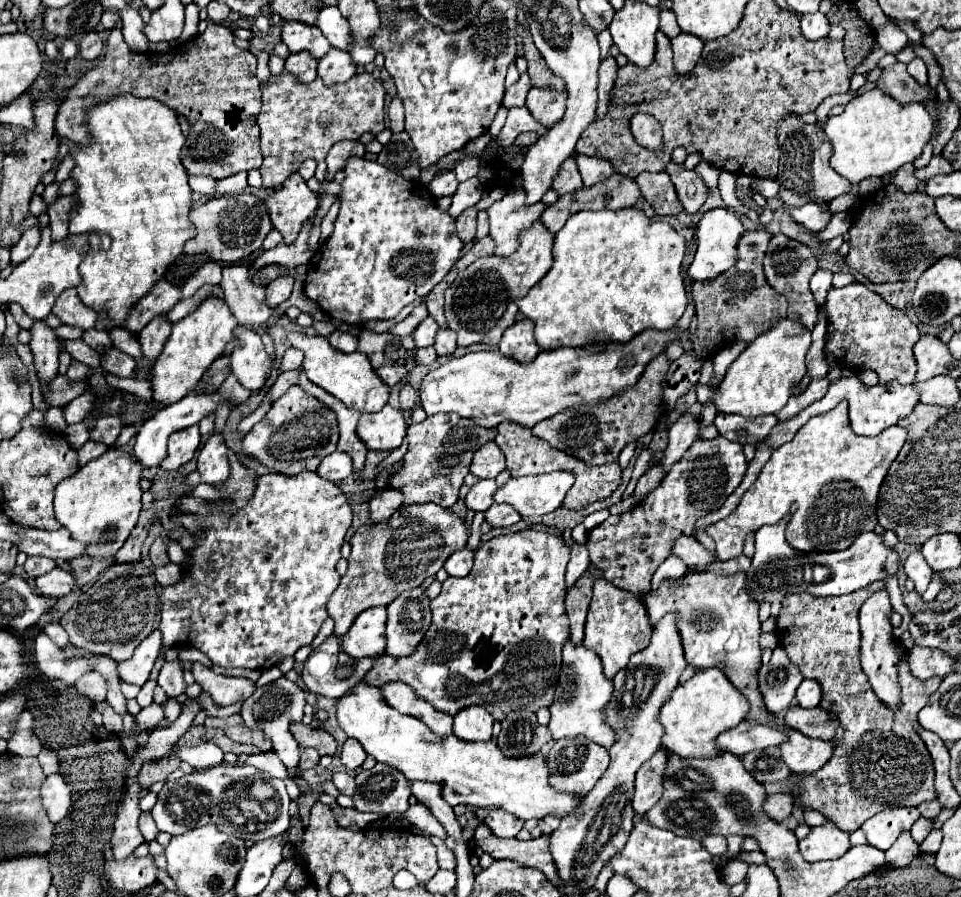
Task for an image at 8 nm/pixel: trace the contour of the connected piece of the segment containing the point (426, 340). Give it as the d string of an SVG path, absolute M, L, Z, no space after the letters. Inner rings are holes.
M427 316L423 322L419 322L419 326L411 334L411 338L415 340L415 348L431 346L435 342L437 330L439 330L439 326L437 326L437 322L431 316Z

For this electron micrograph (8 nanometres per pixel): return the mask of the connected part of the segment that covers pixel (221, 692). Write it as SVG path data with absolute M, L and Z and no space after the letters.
M193 664L191 668L195 682L211 694L215 706L225 708L237 702L247 700L255 690L255 682L251 682L249 678L233 678L233 676L221 676L215 674L211 668L203 666L203 664Z

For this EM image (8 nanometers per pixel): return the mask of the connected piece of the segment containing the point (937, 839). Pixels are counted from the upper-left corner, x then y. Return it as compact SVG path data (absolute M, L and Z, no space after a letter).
M933 829L920 845L920 852L935 854L940 848L942 838L941 830Z

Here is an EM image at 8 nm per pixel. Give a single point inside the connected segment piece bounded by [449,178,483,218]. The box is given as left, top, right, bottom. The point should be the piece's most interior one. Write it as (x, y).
(469, 192)

